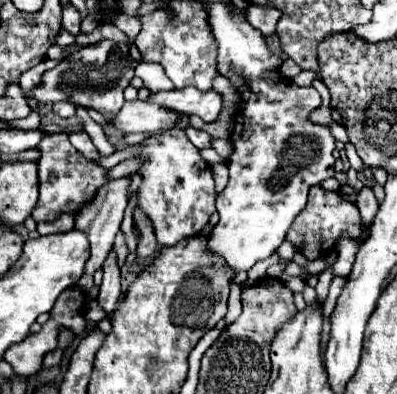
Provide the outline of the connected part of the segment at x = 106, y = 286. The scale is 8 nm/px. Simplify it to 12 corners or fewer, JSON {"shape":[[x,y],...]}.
{"shape":[[116,255],[104,261],[98,303],[106,313],[120,299],[120,269]]}

